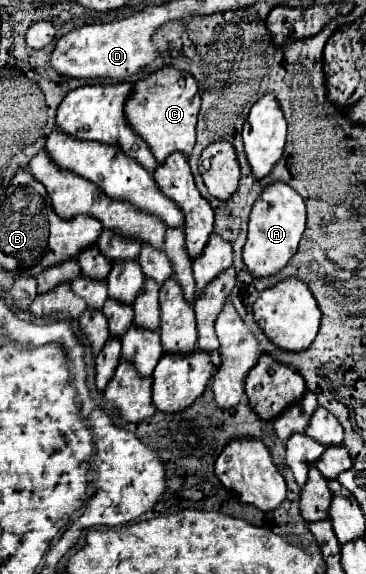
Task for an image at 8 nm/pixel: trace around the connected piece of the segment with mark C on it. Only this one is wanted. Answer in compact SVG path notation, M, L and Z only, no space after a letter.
M164 65L154 73L142 77L134 85L134 93L126 103L126 117L136 133L150 145L158 163L162 163L170 153L182 151L192 153L196 143L196 119L200 111L200 93L196 79L176 67Z

